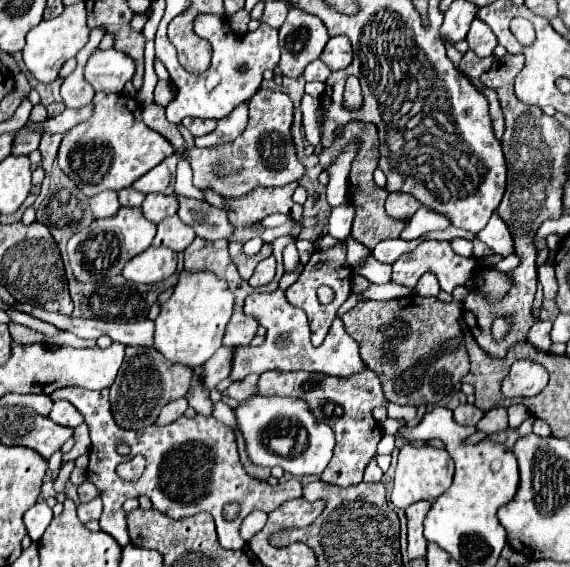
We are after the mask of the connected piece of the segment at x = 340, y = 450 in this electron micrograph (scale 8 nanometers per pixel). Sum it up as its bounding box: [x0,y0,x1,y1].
[259,369,417,487]

